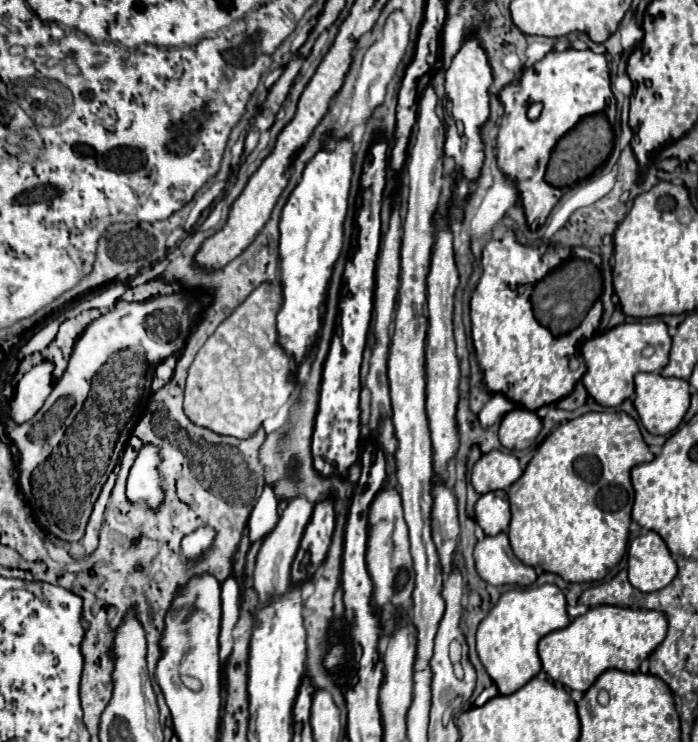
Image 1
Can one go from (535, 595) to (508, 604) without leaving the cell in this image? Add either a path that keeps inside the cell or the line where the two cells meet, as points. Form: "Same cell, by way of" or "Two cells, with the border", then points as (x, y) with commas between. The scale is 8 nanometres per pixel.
Same cell, by way of (521, 600)

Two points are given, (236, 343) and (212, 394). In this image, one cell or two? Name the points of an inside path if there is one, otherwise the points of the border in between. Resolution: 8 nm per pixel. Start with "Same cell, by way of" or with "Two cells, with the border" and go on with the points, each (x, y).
Same cell, by way of (225, 367)

